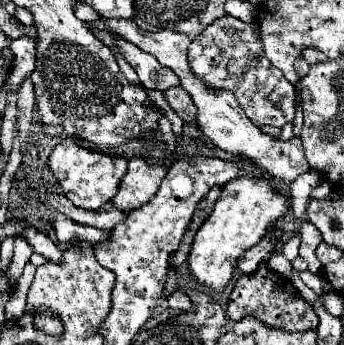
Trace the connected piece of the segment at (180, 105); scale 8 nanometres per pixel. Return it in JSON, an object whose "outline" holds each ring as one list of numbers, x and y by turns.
{"outline":[[182,86,164,90,164,96,166,96,166,100,170,102,172,110,174,110,184,122,196,120,196,106,194,106,192,98,188,96,188,92,186,92]]}

